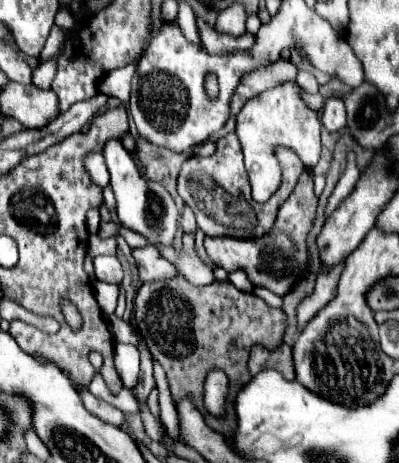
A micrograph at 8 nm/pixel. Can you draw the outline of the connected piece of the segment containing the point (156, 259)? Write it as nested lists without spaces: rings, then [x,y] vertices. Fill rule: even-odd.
[[[136,248],[132,252],[134,252],[139,277],[143,283],[170,280],[176,276],[176,268],[164,256],[160,256],[160,252],[156,248]]]

